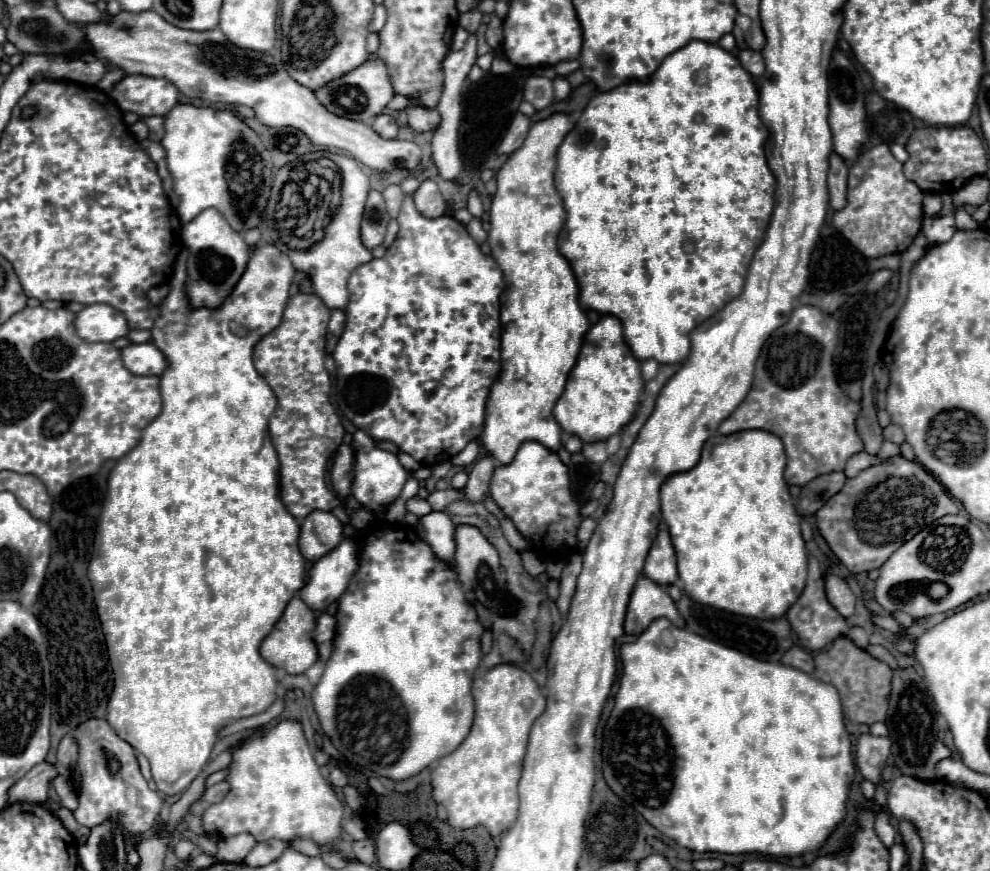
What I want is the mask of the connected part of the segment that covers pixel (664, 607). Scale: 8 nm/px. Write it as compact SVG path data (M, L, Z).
M641 577L633 589L629 609L627 609L627 621L625 621L625 633L629 635L641 635L651 621L667 617L675 625L685 627L685 621L681 619L673 599L665 591L665 587L657 587L655 583L649 583L649 579Z

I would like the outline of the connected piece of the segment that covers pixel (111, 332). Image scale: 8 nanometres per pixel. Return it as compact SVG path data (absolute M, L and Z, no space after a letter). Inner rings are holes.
M105 303L89 305L83 311L79 311L75 319L75 329L87 341L107 343L125 337L131 331L125 315Z

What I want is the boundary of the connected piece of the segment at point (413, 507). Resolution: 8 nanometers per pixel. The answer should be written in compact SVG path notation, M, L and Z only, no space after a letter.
M415 496L406 502L406 509L419 518L429 514L432 511L432 508L427 500L421 499L418 496Z

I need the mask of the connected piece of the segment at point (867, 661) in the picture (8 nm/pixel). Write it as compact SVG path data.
M839 637L833 641L829 651L821 651L815 657L815 677L823 683L831 683L839 689L845 717L853 723L873 725L877 721L885 721L887 701L891 693L891 667L883 661L871 657L865 649L855 647L855 643L847 637Z

